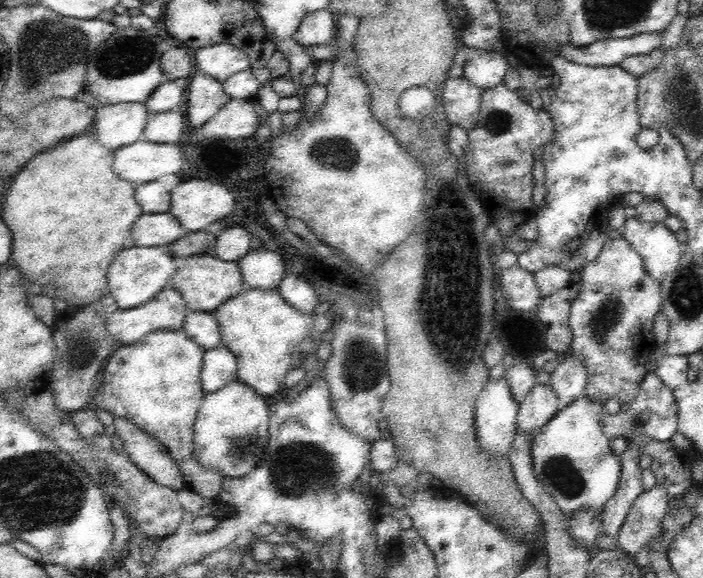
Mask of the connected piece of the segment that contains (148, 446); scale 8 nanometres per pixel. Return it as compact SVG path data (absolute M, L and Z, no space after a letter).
M116 418L113 425L115 434L122 439L124 452L144 474L160 486L176 491L184 489L180 466L156 438L126 419Z

